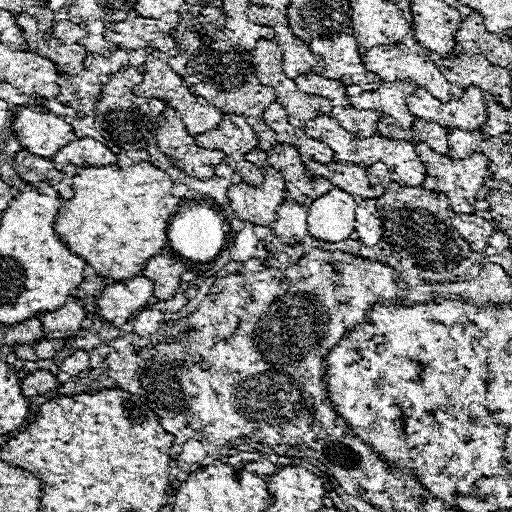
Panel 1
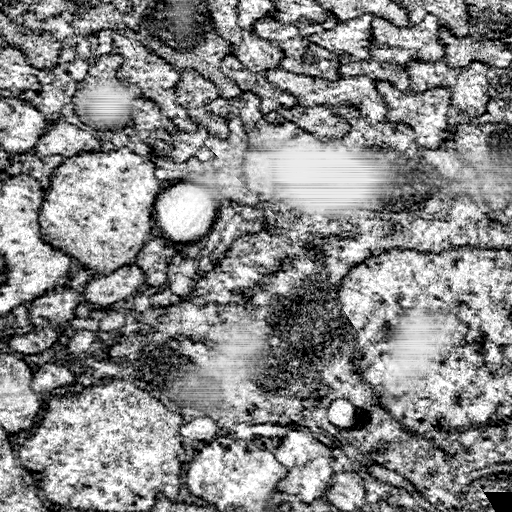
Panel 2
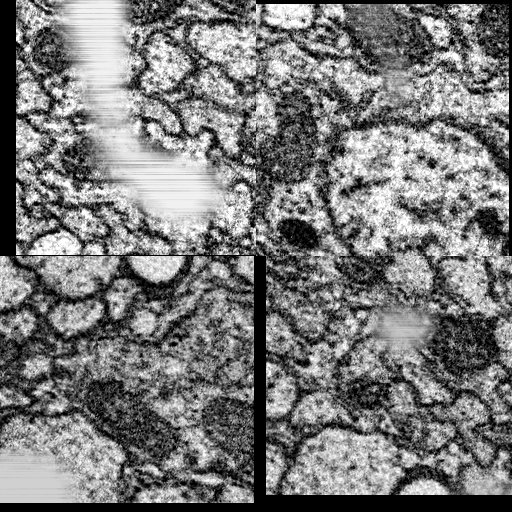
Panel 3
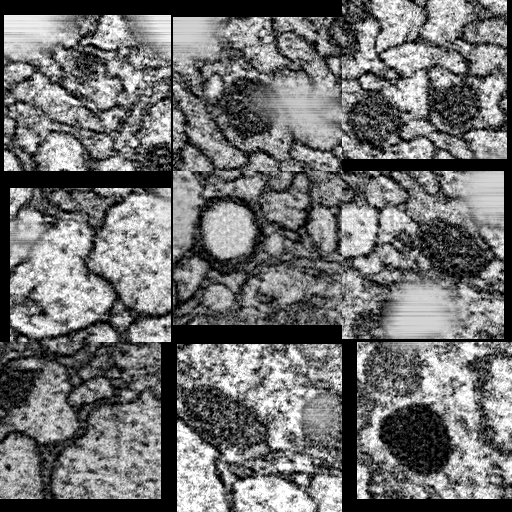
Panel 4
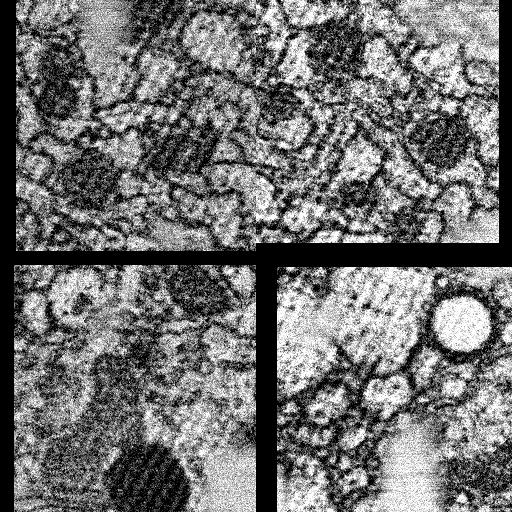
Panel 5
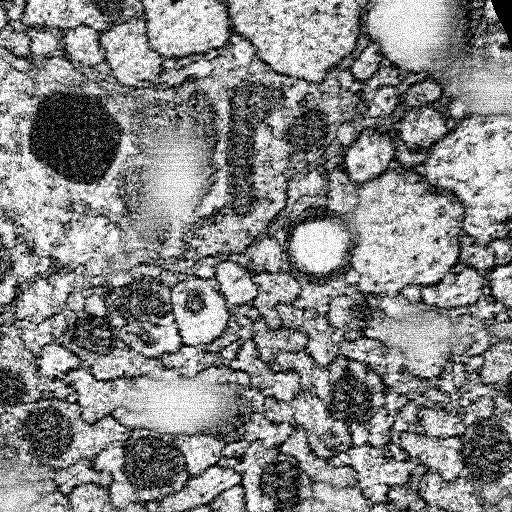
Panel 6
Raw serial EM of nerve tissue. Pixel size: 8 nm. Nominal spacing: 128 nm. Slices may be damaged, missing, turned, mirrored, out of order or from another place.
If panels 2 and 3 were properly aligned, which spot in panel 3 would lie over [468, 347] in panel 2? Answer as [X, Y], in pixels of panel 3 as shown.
[431, 214]

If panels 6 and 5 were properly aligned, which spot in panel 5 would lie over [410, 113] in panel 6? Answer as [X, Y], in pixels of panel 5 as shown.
[331, 420]

